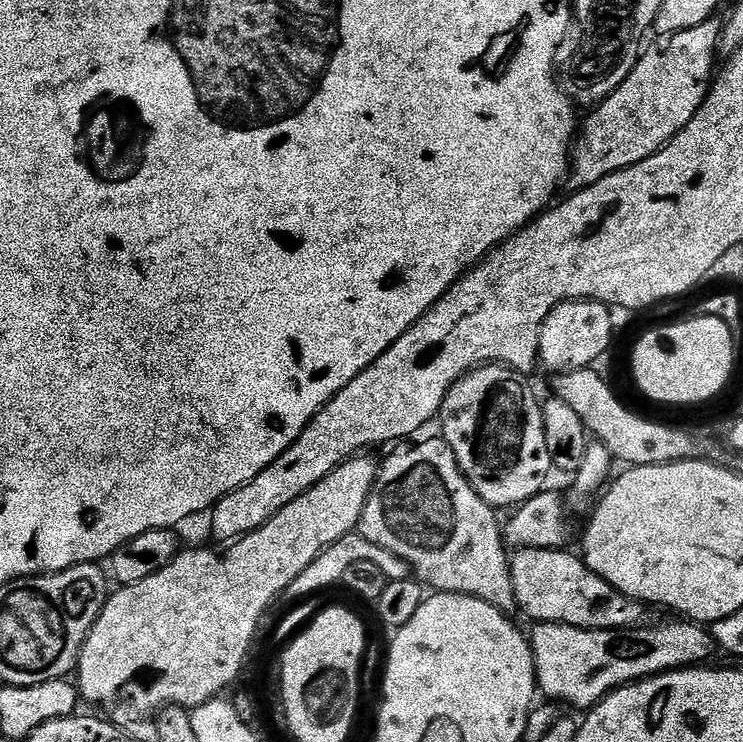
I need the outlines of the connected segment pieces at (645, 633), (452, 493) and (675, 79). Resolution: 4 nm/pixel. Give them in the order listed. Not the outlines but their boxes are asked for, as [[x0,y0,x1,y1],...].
[[530,618,717,709],[360,438,517,613],[570,18,724,189]]

